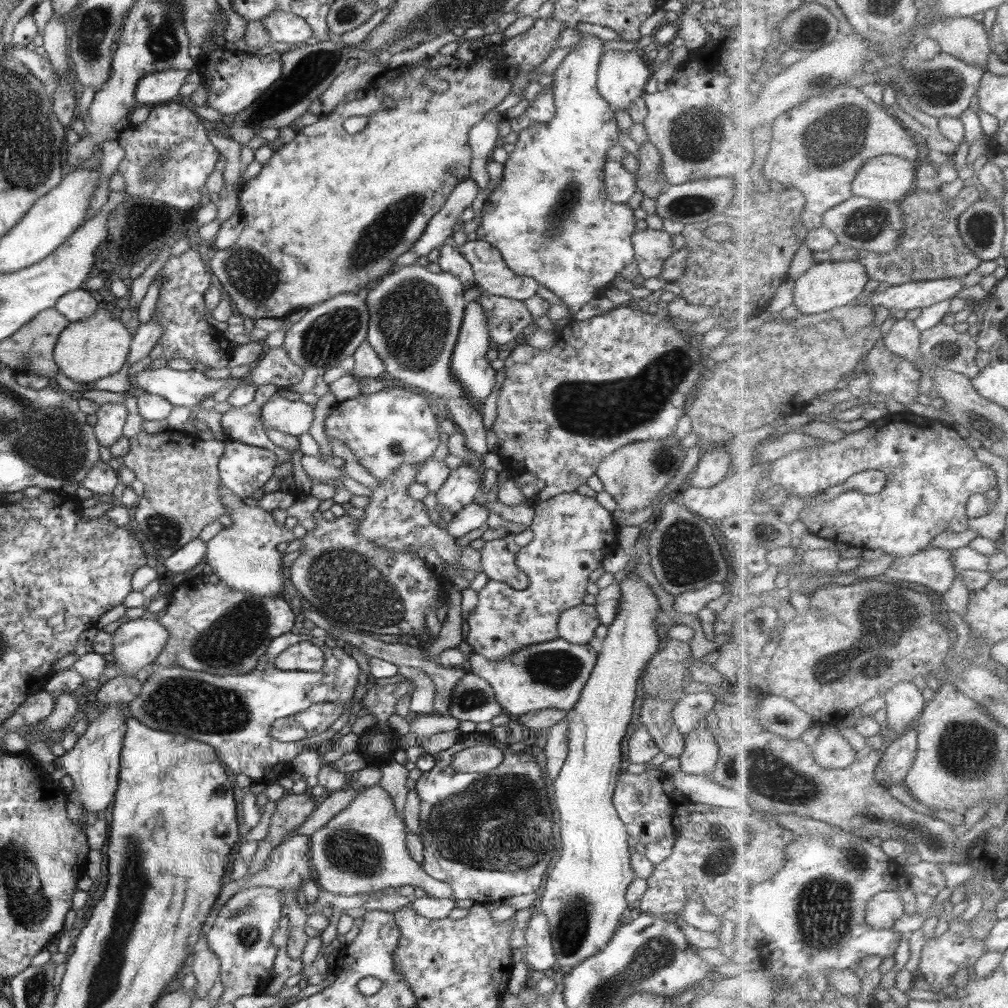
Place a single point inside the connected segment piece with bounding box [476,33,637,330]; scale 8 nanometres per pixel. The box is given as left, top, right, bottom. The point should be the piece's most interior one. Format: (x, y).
(551, 219)

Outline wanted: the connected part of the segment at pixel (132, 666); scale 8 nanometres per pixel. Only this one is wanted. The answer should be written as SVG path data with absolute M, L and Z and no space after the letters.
M130 619L112 634L113 663L128 676L152 664L169 640L169 633L158 621Z

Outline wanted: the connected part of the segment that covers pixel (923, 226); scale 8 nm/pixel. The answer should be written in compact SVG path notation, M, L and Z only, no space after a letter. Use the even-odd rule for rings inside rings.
M970 185L965 187L957 197L948 199L938 191L924 191L915 189L901 202L906 217L906 232L900 238L900 246L890 252L877 253L870 250L858 250L838 243L832 250L824 252L812 251L816 263L828 261L858 261L868 267L868 273L874 280L887 282L898 286L907 282L919 280L936 280L938 278L964 278L974 272L983 258L970 248L963 237L960 218L966 210L981 201L982 187Z

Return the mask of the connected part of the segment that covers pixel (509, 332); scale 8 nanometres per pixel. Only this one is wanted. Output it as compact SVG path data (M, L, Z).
M481 292L475 302L486 316L491 340L504 346L534 326L531 313L520 300Z

